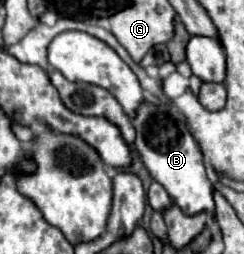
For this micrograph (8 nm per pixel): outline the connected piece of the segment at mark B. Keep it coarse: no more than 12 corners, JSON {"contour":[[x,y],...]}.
{"contour":[[145,102],[135,148],[187,216],[215,214],[183,116]]}

